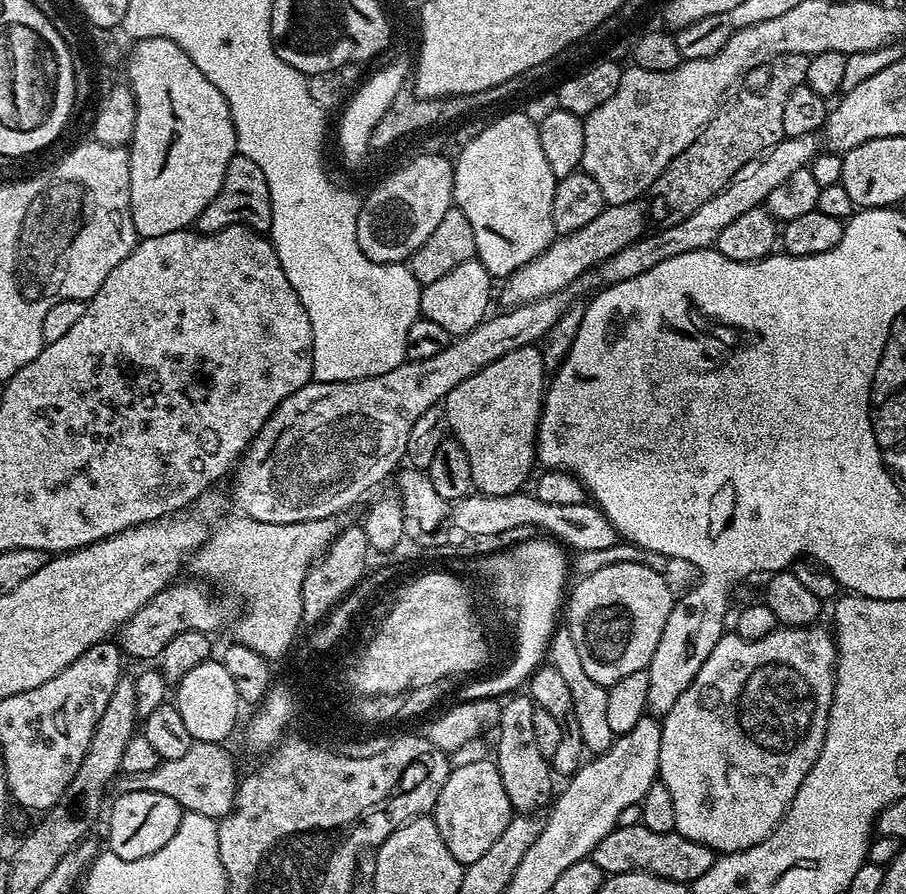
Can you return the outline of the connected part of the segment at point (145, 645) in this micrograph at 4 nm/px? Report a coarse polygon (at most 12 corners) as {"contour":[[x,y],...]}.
{"contour":[[173,582],[120,627],[125,657],[152,662],[178,634],[215,633],[207,587]]}

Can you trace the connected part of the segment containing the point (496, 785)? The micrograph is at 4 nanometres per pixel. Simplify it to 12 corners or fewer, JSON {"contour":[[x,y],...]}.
{"contour":[[495,763],[455,765],[434,809],[465,866],[494,846],[514,809]]}

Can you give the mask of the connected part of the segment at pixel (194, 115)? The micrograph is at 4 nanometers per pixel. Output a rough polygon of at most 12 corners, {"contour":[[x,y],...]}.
{"contour":[[174,42],[127,53],[137,237],[191,229],[237,155]]}

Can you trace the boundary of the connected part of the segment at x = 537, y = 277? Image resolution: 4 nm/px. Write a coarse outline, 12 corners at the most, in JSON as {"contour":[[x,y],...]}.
{"contour":[[640,200],[609,203],[499,285],[515,306],[546,298],[649,227]]}

